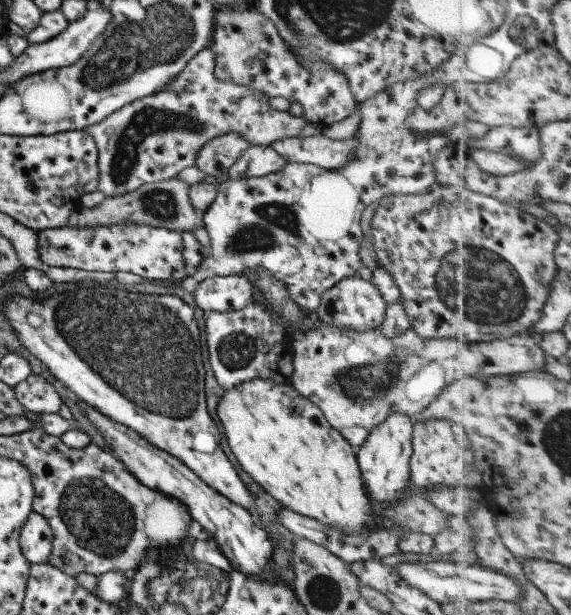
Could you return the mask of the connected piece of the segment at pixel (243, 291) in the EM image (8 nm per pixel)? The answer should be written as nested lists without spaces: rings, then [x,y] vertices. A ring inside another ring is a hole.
[[[237,275],[203,279],[192,295],[195,305],[205,313],[238,310],[257,299],[252,283]]]

